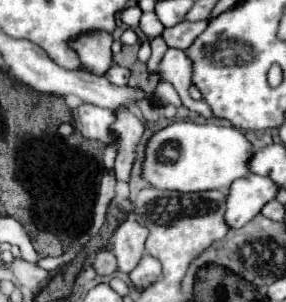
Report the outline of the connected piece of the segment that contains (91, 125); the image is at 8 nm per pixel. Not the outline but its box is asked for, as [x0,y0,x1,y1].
[77,104,115,144]

